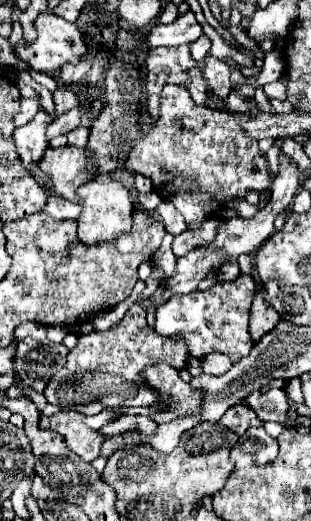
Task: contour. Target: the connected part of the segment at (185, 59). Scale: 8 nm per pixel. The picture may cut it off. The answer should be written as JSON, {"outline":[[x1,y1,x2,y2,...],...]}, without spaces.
{"outline":[[188,43,148,51,144,61,146,93,158,95,164,83,184,85,198,105,208,105,210,89,202,75,202,69,198,67,198,61,194,61,190,53]]}

